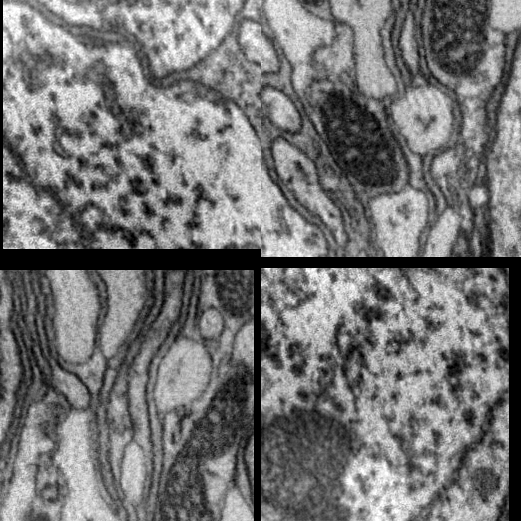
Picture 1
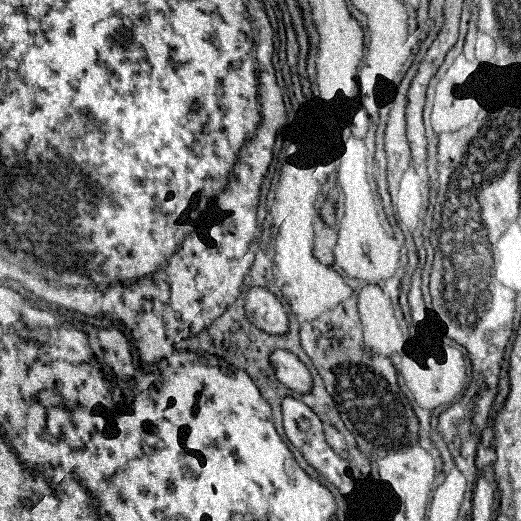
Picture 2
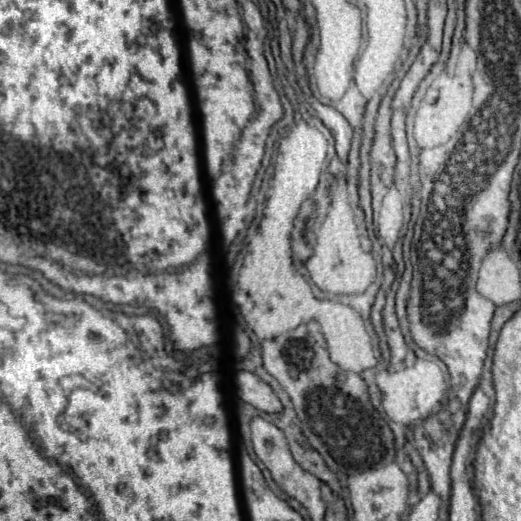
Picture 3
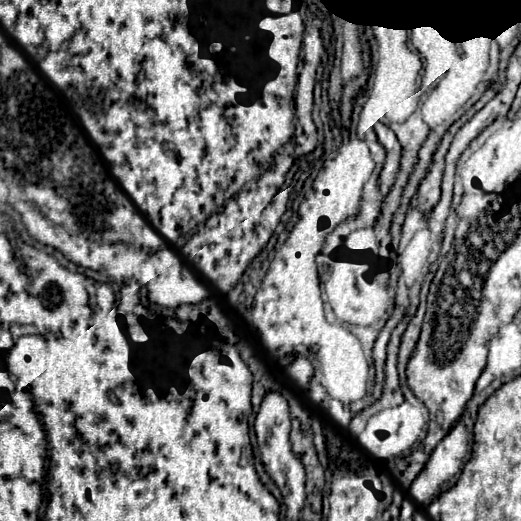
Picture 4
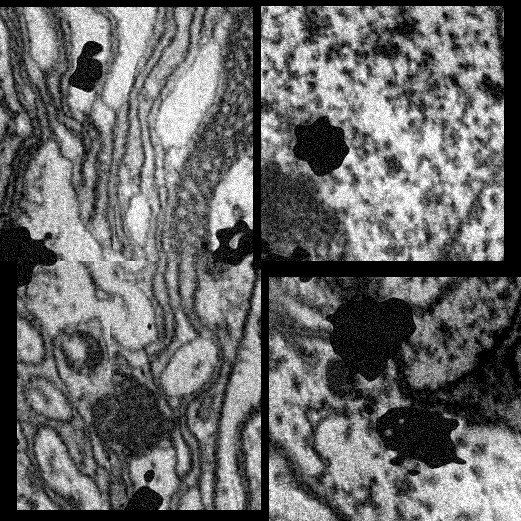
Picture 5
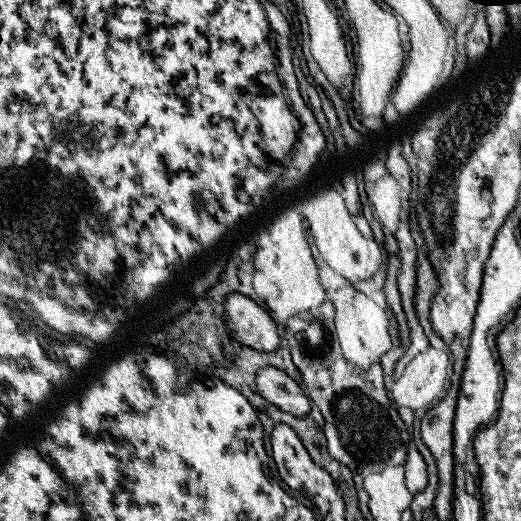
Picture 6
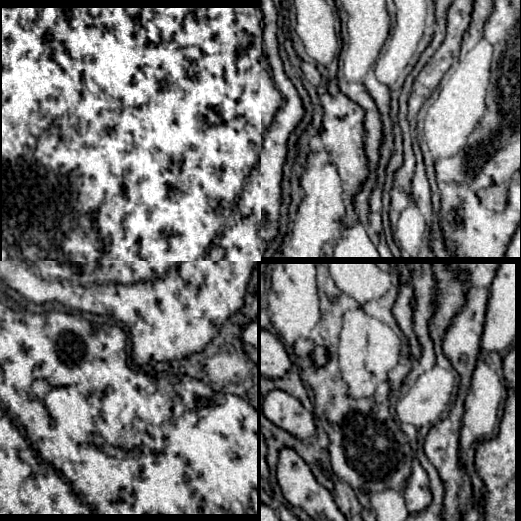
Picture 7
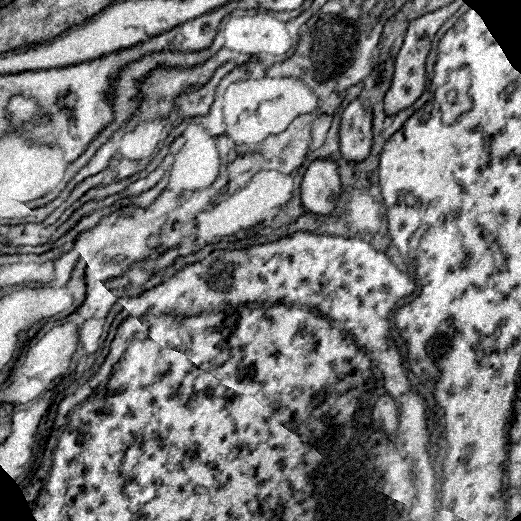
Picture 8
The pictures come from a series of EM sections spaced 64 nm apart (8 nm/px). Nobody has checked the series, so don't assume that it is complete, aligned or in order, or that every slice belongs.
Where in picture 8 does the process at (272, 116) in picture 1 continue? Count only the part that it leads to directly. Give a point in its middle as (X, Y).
(355, 135)

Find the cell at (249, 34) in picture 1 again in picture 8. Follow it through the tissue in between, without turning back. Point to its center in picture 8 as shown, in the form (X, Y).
(320, 183)

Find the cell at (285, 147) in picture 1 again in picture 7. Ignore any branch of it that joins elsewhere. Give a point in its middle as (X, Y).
(296, 480)

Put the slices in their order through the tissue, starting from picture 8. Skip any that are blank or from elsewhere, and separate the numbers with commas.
8, 7, 6, 5, 4, 3, 2, 1

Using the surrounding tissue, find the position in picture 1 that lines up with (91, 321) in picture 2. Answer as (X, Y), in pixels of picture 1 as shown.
(101, 39)

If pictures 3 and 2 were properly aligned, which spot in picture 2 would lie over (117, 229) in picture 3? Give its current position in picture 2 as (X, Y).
(89, 243)

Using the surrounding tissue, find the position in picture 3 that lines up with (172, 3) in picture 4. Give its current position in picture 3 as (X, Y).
(145, 7)

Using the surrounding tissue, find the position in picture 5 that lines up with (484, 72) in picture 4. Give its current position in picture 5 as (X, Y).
(151, 21)

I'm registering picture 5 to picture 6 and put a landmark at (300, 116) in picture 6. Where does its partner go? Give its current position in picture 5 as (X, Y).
(13, 112)

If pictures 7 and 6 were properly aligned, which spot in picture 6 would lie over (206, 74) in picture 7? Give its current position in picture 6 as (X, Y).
(217, 82)

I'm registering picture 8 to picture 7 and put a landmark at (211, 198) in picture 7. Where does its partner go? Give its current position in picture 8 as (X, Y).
(223, 335)

